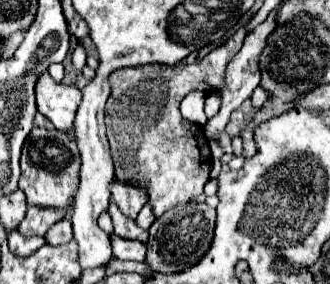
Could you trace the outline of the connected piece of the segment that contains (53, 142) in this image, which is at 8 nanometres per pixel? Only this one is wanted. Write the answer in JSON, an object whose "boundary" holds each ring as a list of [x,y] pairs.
{"boundary":[[[35,126],[29,134],[29,140],[23,144],[19,188],[25,192],[29,206],[71,210],[73,198],[79,190],[79,168],[79,148],[69,134],[59,134],[59,130],[45,130]]]}

